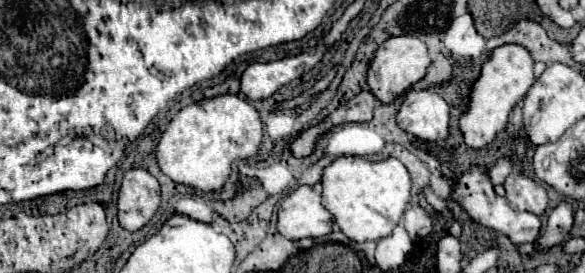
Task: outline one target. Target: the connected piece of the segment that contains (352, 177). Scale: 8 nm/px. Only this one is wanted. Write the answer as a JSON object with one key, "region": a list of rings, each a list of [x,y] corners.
{"region":[[[338,157],[322,171],[322,205],[332,213],[336,225],[350,241],[378,241],[382,237],[388,237],[392,229],[398,225],[404,209],[410,205],[410,175],[406,167],[394,159],[380,159],[370,161],[366,157]]]}

